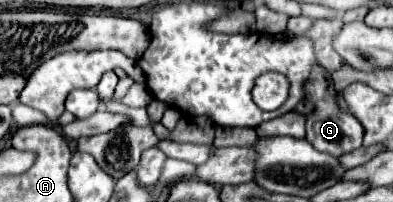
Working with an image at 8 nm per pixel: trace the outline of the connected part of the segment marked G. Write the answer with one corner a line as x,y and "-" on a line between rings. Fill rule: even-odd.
316,67
310,75
310,81
306,85
306,97
316,105
314,113
308,115
306,121
306,139
324,153
332,153
334,157
342,157
344,153
350,153
354,149
362,147
362,139
364,139
364,129
360,125
358,119
342,113
336,105
336,89
332,85
332,79
328,75
326,69

